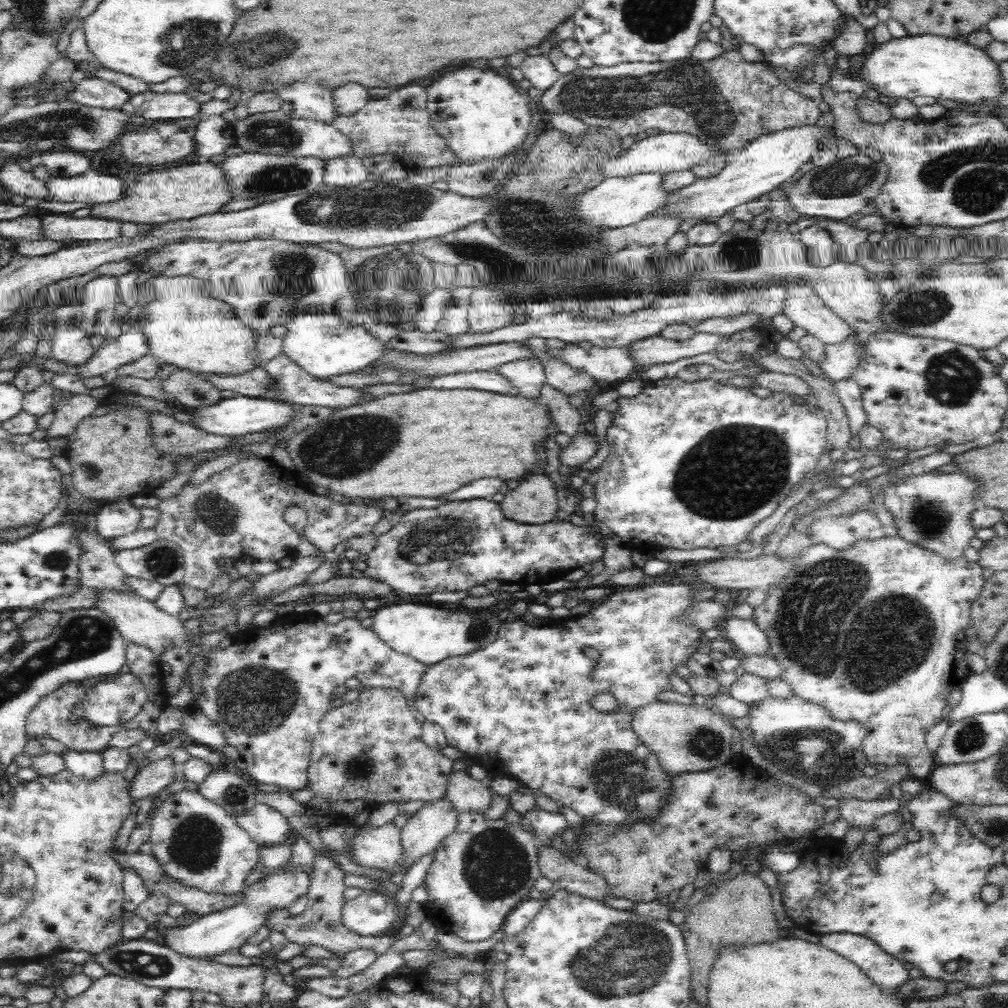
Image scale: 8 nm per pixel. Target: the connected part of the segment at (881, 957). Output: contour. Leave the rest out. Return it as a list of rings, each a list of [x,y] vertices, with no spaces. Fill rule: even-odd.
[[[822,934],[819,935],[819,944],[828,946],[828,950],[856,962],[864,974],[868,974],[870,982],[884,990],[897,989],[908,981],[908,970],[904,969],[902,962],[891,955],[884,954],[876,944],[868,938],[854,936],[854,934]]]

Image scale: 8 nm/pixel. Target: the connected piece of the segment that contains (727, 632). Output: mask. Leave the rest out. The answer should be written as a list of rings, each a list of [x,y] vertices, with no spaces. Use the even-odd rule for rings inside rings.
[[[729,614],[726,620],[720,624],[719,629],[722,631],[721,637],[732,644],[735,644],[744,654],[758,654],[759,656],[772,656],[770,649],[768,649],[768,639],[762,630],[757,628],[757,624],[750,620],[743,620],[742,618],[735,618]]]

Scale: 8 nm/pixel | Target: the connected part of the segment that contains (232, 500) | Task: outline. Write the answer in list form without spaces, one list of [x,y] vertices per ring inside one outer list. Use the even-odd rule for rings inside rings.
[[[252,457],[242,459],[230,468],[212,474],[207,480],[193,486],[184,484],[182,489],[169,498],[160,499],[155,507],[158,520],[151,528],[158,539],[166,539],[180,545],[184,553],[184,583],[197,588],[208,590],[218,576],[228,575],[219,567],[218,560],[225,560],[227,564],[236,567],[236,561],[250,557],[252,561],[279,561],[282,558],[295,555],[295,548],[300,542],[300,535],[284,519],[284,512],[292,506],[301,508],[306,513],[307,525],[303,536],[307,538],[320,552],[331,555],[336,544],[350,538],[358,538],[364,534],[371,534],[372,528],[384,518],[384,509],[376,505],[344,505],[332,501],[330,497],[323,497],[310,492],[306,481],[296,475],[295,470],[284,469],[276,464],[272,458]]]

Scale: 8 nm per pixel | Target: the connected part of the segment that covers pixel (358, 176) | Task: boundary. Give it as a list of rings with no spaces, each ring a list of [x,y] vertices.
[[[340,156],[324,162],[323,185],[347,188],[368,178],[368,170],[356,156]]]

